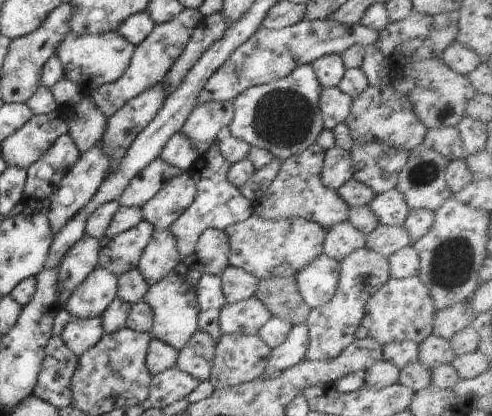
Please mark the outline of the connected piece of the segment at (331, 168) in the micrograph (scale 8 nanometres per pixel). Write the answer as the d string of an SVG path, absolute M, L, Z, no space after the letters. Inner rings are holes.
M334 145L325 151L321 179L325 187L336 191L353 179L353 168L348 149Z

